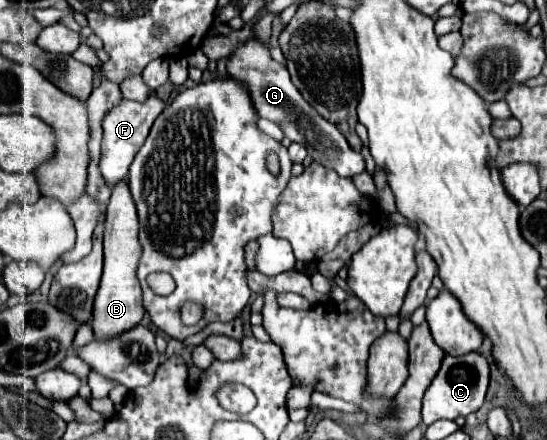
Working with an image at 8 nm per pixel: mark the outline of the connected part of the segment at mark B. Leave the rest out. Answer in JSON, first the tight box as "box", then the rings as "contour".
{"box":[93,180,143,340],"contour":[[[127,180],[117,184],[111,190],[111,198],[105,212],[105,268],[101,276],[101,286],[95,296],[93,306],[93,332],[97,340],[105,340],[109,336],[117,336],[123,330],[133,328],[143,318],[143,300],[141,300],[141,286],[137,280],[137,264],[141,256],[139,236],[139,220],[135,212],[135,202],[131,200],[131,192],[127,188]]]}

